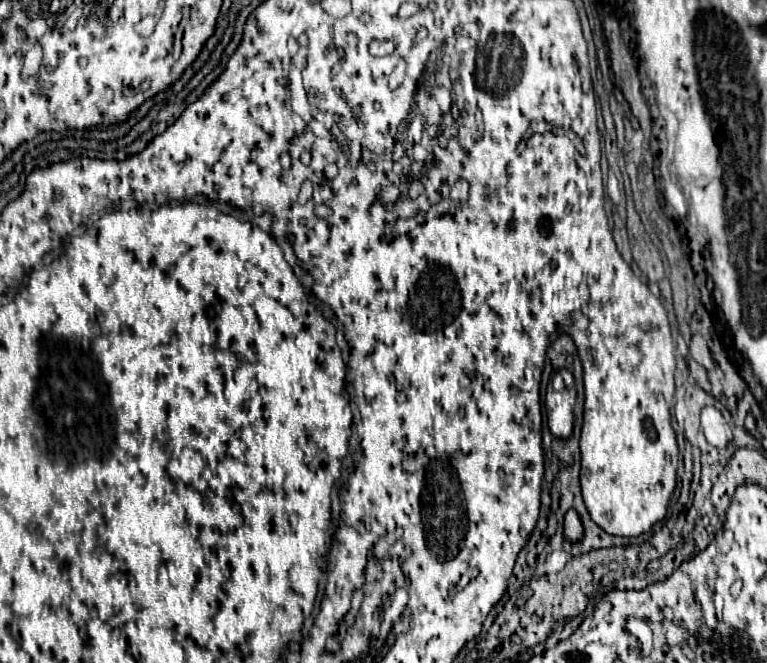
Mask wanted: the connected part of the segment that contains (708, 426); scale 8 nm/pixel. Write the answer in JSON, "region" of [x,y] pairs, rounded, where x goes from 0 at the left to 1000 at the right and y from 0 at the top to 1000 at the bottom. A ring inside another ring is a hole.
{"region":[[[932,614],[914,620],[914,644],[922,665],[936,676],[945,676],[956,659],[954,646]]]}

